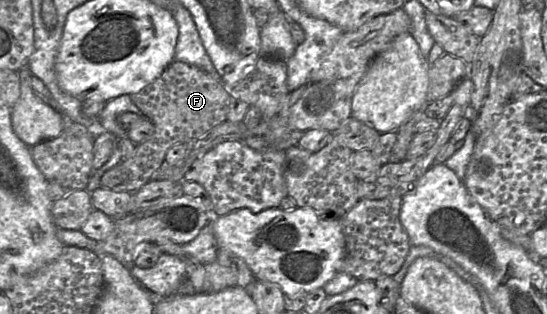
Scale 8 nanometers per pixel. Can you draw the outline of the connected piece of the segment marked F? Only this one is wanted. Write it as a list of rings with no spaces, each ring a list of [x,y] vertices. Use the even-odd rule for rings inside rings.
[[[174,60],[161,75],[141,91],[131,95],[134,105],[154,125],[153,135],[136,144],[133,155],[106,171],[101,188],[114,192],[135,192],[153,179],[153,173],[165,161],[170,147],[199,139],[212,128],[226,121],[230,90],[220,80],[213,79],[202,69]]]

